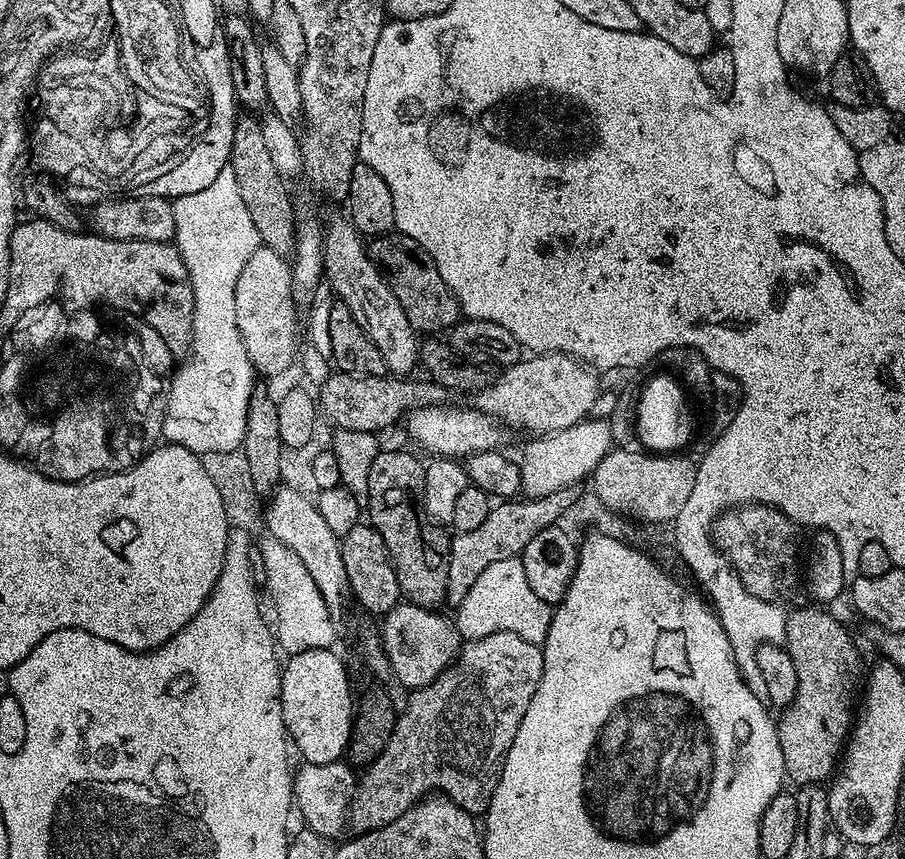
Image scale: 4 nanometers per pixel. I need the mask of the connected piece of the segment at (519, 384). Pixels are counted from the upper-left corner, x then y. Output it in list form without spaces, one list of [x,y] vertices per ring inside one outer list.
[[[545,352],[529,357],[525,364],[514,365],[501,380],[499,377],[479,393],[478,400],[481,400],[479,403],[483,411],[499,418],[505,425],[513,424],[516,428],[532,432],[528,434],[566,430],[566,426],[574,426],[585,419],[602,391],[600,380],[596,377],[599,375],[584,361],[562,352]]]

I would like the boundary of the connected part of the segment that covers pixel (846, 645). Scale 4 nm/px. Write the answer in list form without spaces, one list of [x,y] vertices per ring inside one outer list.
[[[812,606],[816,608],[800,608],[792,617],[787,617],[786,627],[784,628],[784,637],[786,639],[786,647],[790,658],[794,662],[794,670],[798,670],[798,694],[793,698],[791,704],[787,705],[783,709],[784,717],[779,717],[778,727],[780,729],[780,745],[782,746],[782,754],[784,755],[784,771],[786,773],[787,779],[792,780],[796,784],[820,784],[824,779],[827,781],[829,777],[837,771],[838,761],[842,756],[842,749],[845,747],[846,741],[852,731],[852,726],[854,723],[854,716],[852,712],[852,703],[857,703],[858,700],[858,685],[862,680],[862,672],[860,676],[860,652],[856,649],[856,644],[852,641],[852,636],[831,616],[828,612],[823,612],[823,607]]]

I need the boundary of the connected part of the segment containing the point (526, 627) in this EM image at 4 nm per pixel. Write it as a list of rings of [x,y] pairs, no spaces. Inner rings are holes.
[[[511,556],[486,566],[459,603],[460,613],[454,616],[454,620],[465,637],[479,638],[499,632],[513,632],[526,638],[526,642],[543,645],[548,636],[553,609],[530,588],[523,559]]]

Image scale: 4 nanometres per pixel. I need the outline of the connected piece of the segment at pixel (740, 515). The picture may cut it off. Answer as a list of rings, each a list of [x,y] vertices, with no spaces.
[[[769,504],[732,506],[719,513],[715,528],[715,543],[721,553],[728,557],[732,567],[740,573],[740,581],[746,586],[749,596],[780,602],[783,601],[783,596],[788,596],[795,590],[799,580],[801,583],[801,529],[785,512],[772,508]]]

